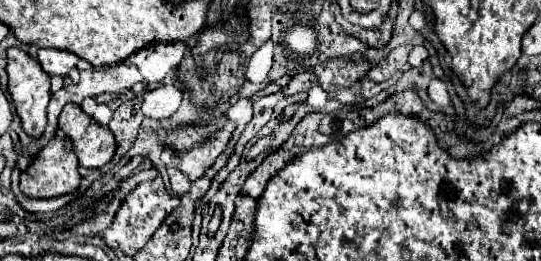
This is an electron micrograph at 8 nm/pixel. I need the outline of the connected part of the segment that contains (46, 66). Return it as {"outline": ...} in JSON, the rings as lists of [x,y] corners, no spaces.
{"outline":[[[41,48],[37,60],[41,62],[43,70],[49,76],[69,76],[69,72],[77,66],[79,58],[71,56],[71,52],[59,52],[59,50],[51,50],[51,48]]]}

